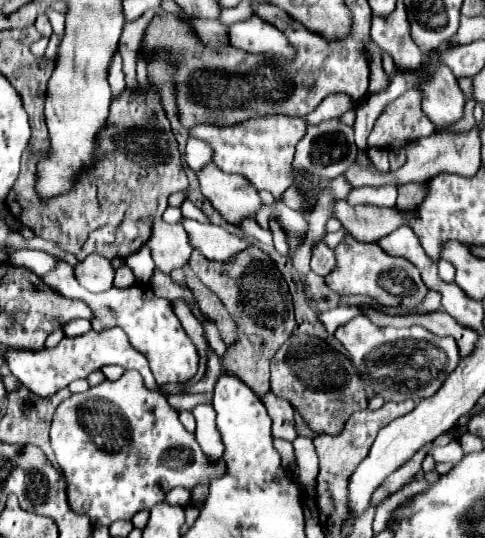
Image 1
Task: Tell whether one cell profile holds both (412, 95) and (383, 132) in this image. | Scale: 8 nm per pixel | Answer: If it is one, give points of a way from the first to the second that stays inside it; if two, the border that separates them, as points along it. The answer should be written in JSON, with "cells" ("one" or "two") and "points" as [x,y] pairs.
{"cells":"one","points":[[400,113]]}

